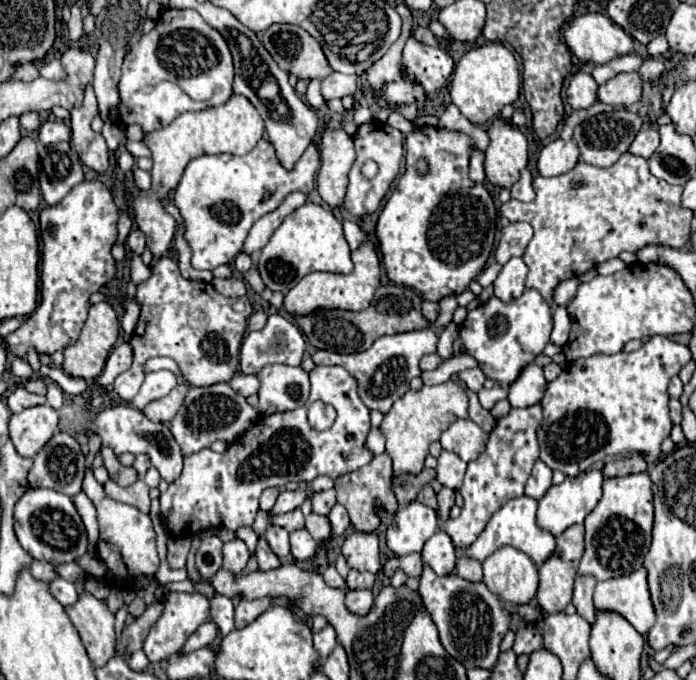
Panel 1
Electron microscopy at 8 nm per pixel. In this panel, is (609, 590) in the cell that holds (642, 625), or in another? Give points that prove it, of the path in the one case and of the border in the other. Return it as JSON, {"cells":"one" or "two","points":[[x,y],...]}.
{"cells":"one","points":[[625,609]]}

